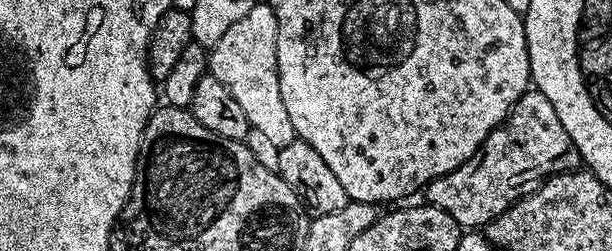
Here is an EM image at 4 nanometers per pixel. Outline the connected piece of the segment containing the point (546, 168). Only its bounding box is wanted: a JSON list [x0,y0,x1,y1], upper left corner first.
[424,88,581,228]

